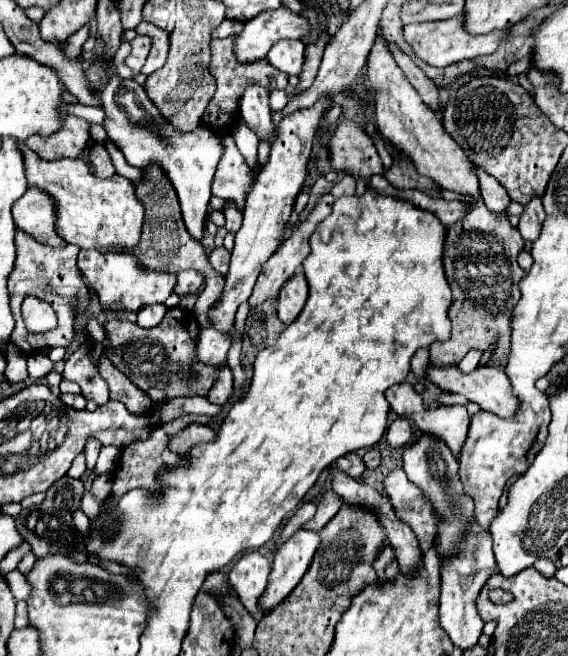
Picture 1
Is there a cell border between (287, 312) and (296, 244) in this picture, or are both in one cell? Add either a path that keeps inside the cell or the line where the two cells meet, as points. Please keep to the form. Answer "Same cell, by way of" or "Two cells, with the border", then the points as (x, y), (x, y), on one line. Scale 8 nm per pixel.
Two cells, with the border (275, 299), (277, 299), (279, 291), (283, 288), (283, 285), (291, 277), (293, 277), (293, 275), (296, 275), (297, 273), (303, 271)

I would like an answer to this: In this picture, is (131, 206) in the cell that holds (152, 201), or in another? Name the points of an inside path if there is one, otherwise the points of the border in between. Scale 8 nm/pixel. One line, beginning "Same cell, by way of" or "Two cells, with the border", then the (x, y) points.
Two cells, with the border (96, 250), (96, 248), (131, 248), (137, 246), (141, 238), (145, 208), (135, 195), (133, 182)

